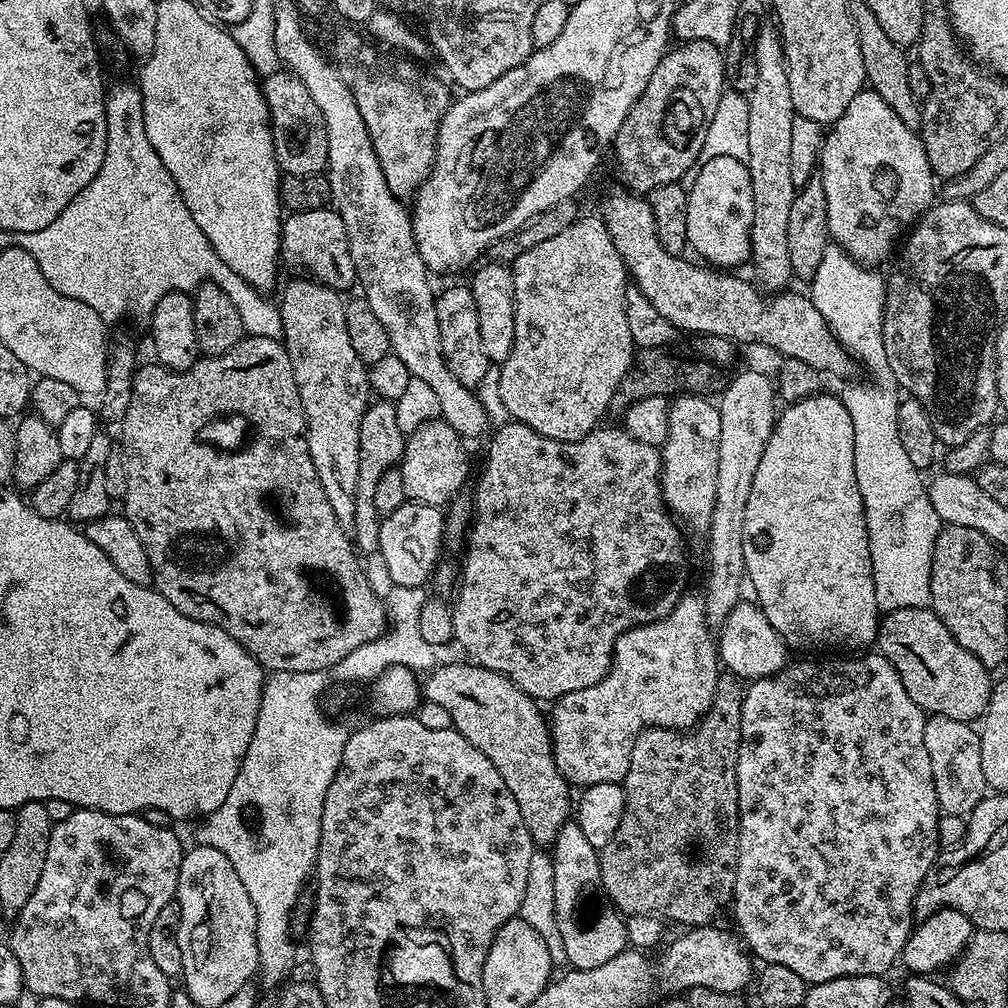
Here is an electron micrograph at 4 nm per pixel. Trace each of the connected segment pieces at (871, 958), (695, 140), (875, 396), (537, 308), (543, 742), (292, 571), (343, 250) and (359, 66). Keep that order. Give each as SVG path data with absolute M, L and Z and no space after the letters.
M856 654L853 660L824 660L819 664L816 660L800 660L789 663L780 672L773 676L767 676L761 680L751 681L747 685L742 702L742 738L738 746L738 810L740 811L740 841L738 842L738 862L736 863L736 881L730 901L730 912L736 915L736 926L740 930L738 936L746 945L747 951L757 961L764 964L777 964L787 966L794 970L798 978L802 978L809 984L818 982L830 982L830 978L846 978L847 976L884 976L887 968L892 963L901 959L904 947L908 941L908 935L914 927L914 905L916 895L926 878L926 874L936 862L936 857L941 855L942 849L938 838L938 822L941 818L941 810L938 806L938 794L934 790L934 774L930 770L930 754L926 754L926 738L924 737L925 712L906 694L906 686L902 686L902 678L898 678L898 670L890 666L888 659L879 654L864 656L868 654Z
M689 40L675 46L654 66L646 90L616 131L616 172L624 183L621 185L633 194L647 194L658 186L683 181L683 176L697 167L707 127L726 91L724 54L717 45Z
M856 384L842 392L842 399L846 410L850 410L850 422L854 422L854 474L858 478L858 490L862 490L862 502L866 510L872 577L878 606L885 613L890 613L909 606L931 605L930 574L934 536L931 531L924 532L926 480L920 477L923 475L918 474L914 462L906 458L906 449L900 445L892 392L888 388L875 388L872 384Z
M581 215L555 238L518 254L510 267L514 278L514 346L499 365L502 401L515 423L530 426L546 438L581 440L605 419L610 400L633 362L634 345L626 322L629 274L599 215Z
M475 662L463 663L441 663L431 669L422 680L423 699L444 708L445 714L452 719L449 720L451 727L460 732L462 738L470 742L470 746L478 746L478 750L482 750L482 754L486 754L486 758L494 762L494 770L502 774L502 782L506 782L510 794L514 794L518 802L518 810L526 822L526 830L532 835L533 845L551 845L561 826L569 823L570 813L574 808L574 796L568 793L569 781L556 769L549 721L545 713L544 716L540 713L541 705L518 686L514 686L508 676L498 674Z
M245 335L233 348L221 356L204 356L185 372L169 372L159 363L151 362L137 367L134 378L134 394L130 398L130 410L119 425L124 435L122 447L128 461L128 485L122 501L123 515L138 534L150 558L152 584L156 591L182 614L207 624L218 626L230 634L258 661L261 668L274 672L328 672L358 646L374 642L386 631L386 604L374 590L370 590L368 573L362 567L349 533L338 526L334 510L318 483L314 462L308 453L308 437L304 407L294 382L294 370L290 366L290 354L283 343L266 336Z
M335 207L293 212L283 217L280 226L280 254L285 265L297 260L308 268L307 275L326 288L347 293L348 287L357 283L354 258L350 258L350 242L346 238L346 226Z
M344 26L344 29L332 40L331 59L340 72L342 82L350 86L350 94L354 94L354 102L358 102L362 122L366 122L366 130L370 130L370 142L374 142L374 154L378 154L382 174L386 174L386 186L390 186L390 190L398 197L415 197L417 190L424 185L424 180L432 173L438 130L449 104L454 99L453 93L448 93L449 85L443 79L440 81L434 73L419 68L416 65L419 63L415 59L385 50L371 39L363 35L360 37L356 32L359 31L355 27Z

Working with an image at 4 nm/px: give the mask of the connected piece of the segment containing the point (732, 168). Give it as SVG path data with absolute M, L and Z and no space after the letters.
M710 158L695 169L691 180L692 188L690 184L687 189L687 247L693 248L701 261L716 270L736 270L739 264L747 265L752 255L750 230L754 222L754 198L747 163L738 158Z

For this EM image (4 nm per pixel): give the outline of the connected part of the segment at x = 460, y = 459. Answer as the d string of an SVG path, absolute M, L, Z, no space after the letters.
M443 418L427 420L418 426L418 430L407 433L404 455L398 467L409 501L444 506L459 493L456 491L468 472L468 456L464 453L464 444L465 441L456 433L454 426L450 426Z

